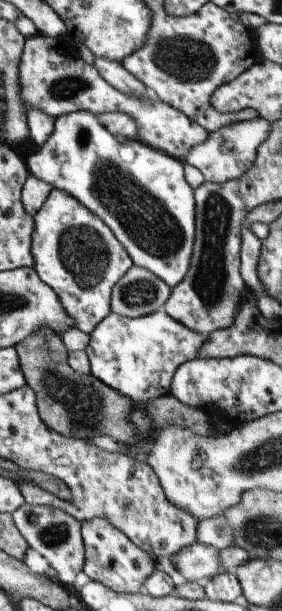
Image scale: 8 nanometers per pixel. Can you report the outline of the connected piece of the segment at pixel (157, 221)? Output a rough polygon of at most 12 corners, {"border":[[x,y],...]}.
{"border":[[57,117],[24,161],[171,288],[188,271],[181,160]]}

